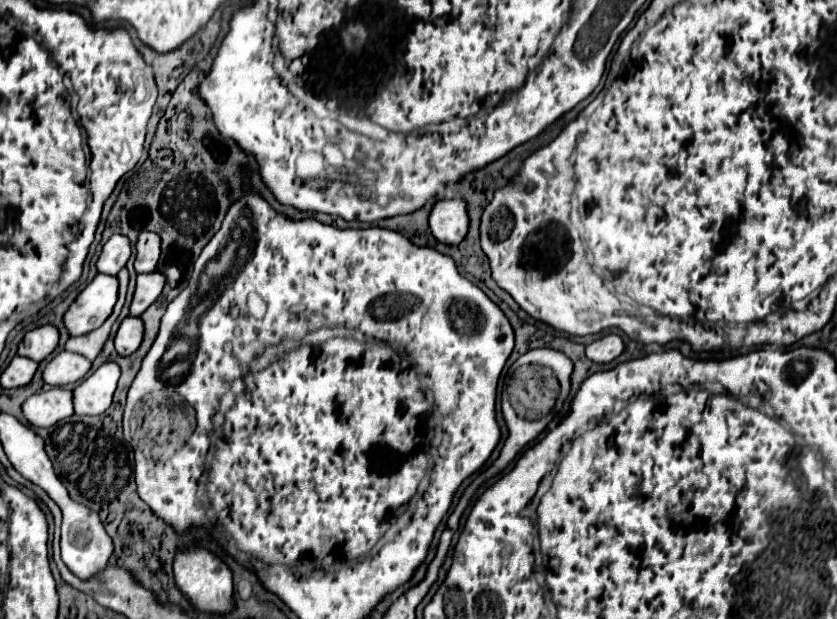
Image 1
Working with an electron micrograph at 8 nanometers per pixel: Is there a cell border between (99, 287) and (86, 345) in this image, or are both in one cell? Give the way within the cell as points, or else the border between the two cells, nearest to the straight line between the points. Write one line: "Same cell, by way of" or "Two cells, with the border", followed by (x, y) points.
Two cells, with the border (70, 339), (83, 336), (84, 334), (87, 334), (88, 332), (92, 332), (92, 330), (99, 328), (108, 319), (108, 316), (110, 316), (112, 312)

